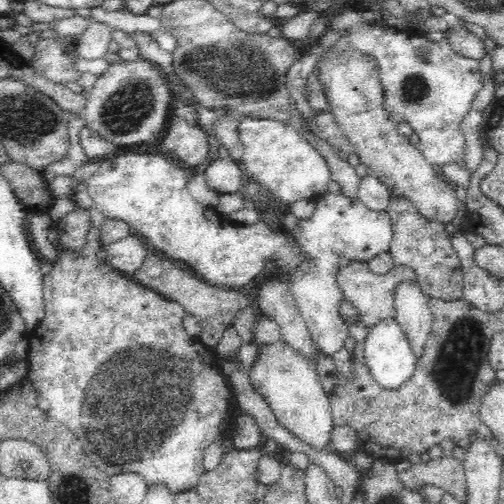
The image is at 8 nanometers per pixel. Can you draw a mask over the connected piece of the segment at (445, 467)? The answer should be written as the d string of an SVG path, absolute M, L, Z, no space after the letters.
M444 456L430 462L418 462L404 472L396 472L396 478L410 490L418 492L426 482L452 492L456 498L466 502L468 496L468 476L464 462L456 456Z

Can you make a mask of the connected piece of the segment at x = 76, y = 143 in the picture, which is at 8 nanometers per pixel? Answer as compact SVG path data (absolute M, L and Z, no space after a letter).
M68 114L68 136L70 136L70 150L68 154L58 160L48 164L46 168L42 168L42 180L44 182L52 182L56 176L72 176L78 168L82 168L84 164L90 162L90 158L84 154L82 144L80 144L80 130L86 128L86 120L76 116L76 114Z

